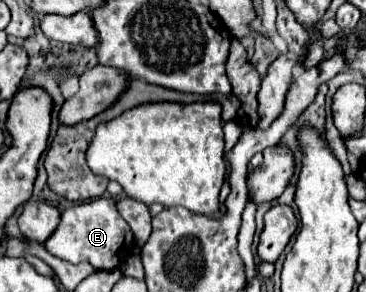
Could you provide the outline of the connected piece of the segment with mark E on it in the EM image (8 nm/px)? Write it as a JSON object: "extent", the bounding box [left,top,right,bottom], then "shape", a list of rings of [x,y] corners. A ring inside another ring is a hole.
{"extent":[44,197,134,271],"shape":[[[100,197],[66,209],[60,217],[60,225],[48,237],[44,247],[48,253],[68,263],[88,261],[98,269],[110,271],[110,265],[116,259],[116,255],[130,249],[132,241],[134,241],[134,235],[130,227],[126,227],[126,221],[118,215],[118,209],[114,207],[114,199]]]}

